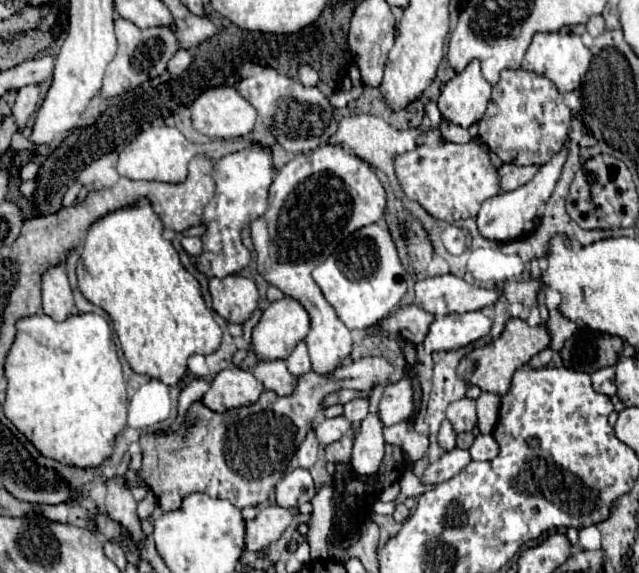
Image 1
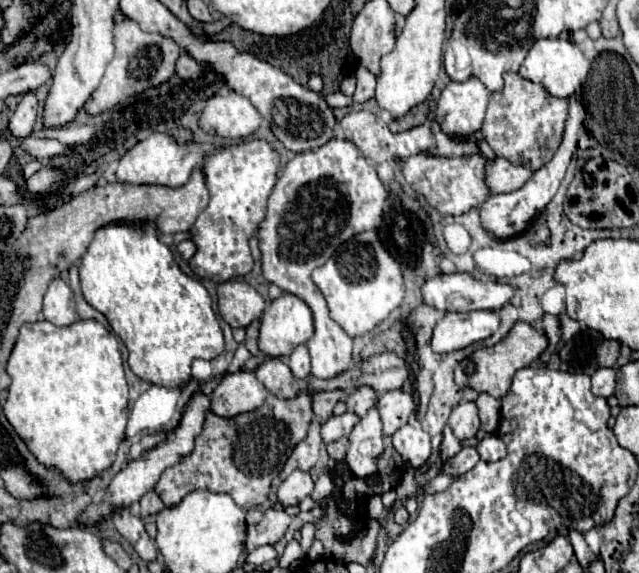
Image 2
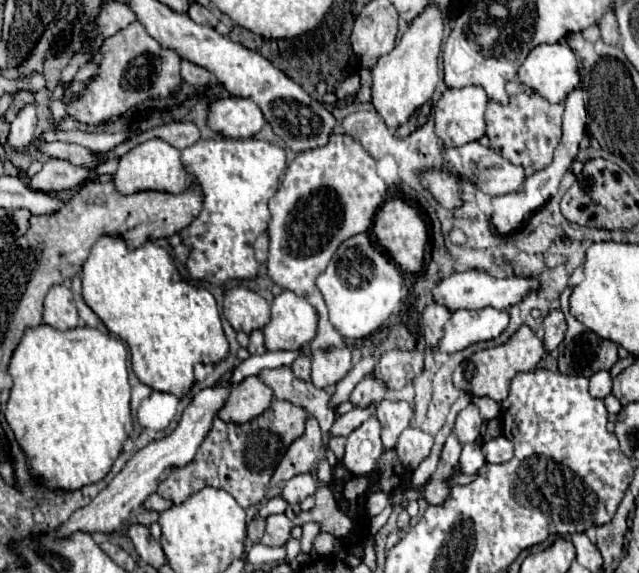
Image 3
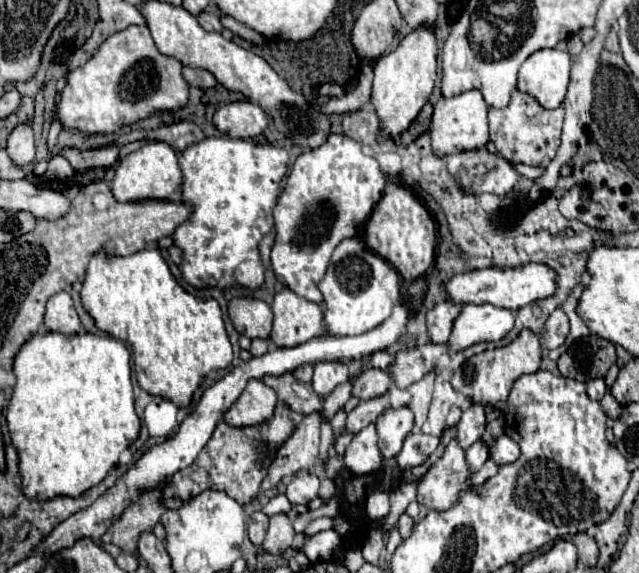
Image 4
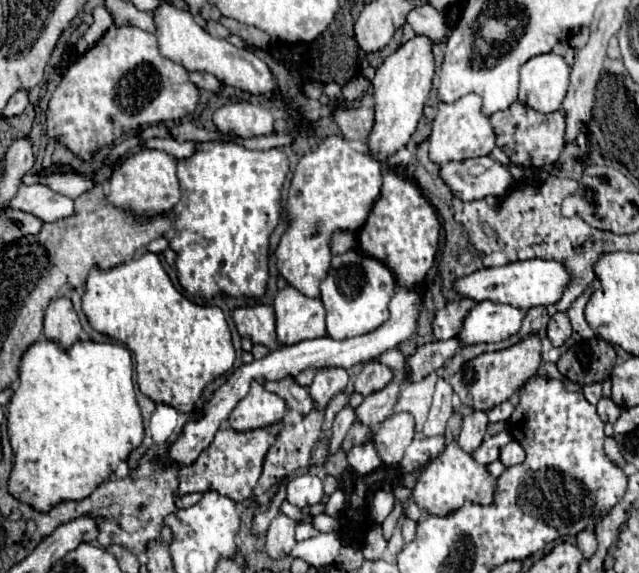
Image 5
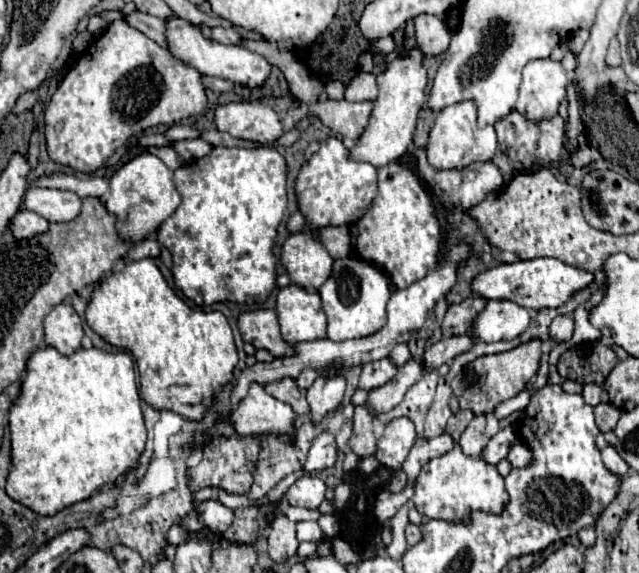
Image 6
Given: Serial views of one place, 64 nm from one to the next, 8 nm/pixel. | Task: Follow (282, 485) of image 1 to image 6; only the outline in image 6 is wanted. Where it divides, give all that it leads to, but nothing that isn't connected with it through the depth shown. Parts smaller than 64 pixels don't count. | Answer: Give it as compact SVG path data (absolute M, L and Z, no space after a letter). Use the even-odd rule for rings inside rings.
M304 476L298 482L294 482L284 496L290 506L314 510L326 498L326 484L318 476Z

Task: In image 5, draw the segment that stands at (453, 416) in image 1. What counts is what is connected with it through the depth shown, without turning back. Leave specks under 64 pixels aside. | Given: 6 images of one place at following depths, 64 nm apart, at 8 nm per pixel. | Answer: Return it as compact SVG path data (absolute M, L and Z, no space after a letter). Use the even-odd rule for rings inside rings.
M474 412L472 416L466 416L464 424L462 424L460 438L458 438L460 448L468 454L474 454L474 450L484 442L486 428L488 428L486 412Z

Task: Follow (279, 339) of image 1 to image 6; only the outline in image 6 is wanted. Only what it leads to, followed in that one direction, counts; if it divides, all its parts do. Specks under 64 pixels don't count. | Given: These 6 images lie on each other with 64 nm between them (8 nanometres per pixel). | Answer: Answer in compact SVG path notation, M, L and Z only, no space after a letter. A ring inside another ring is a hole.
M298 284L280 288L276 312L282 338L288 344L326 338L326 314L318 292L308 292Z

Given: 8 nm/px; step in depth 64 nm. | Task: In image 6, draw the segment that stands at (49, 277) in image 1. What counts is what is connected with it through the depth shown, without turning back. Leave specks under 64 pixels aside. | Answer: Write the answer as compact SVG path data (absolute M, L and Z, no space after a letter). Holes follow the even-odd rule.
M58 304L44 320L44 342L64 356L72 356L84 338L82 320L70 304Z

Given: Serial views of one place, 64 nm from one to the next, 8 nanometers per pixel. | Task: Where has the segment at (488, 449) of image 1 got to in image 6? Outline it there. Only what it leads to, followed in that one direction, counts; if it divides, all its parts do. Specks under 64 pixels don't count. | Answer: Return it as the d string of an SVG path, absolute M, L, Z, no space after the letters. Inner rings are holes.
M516 442L516 446L512 446L512 450L508 452L508 460L514 468L526 468L532 464L532 450L526 444Z

